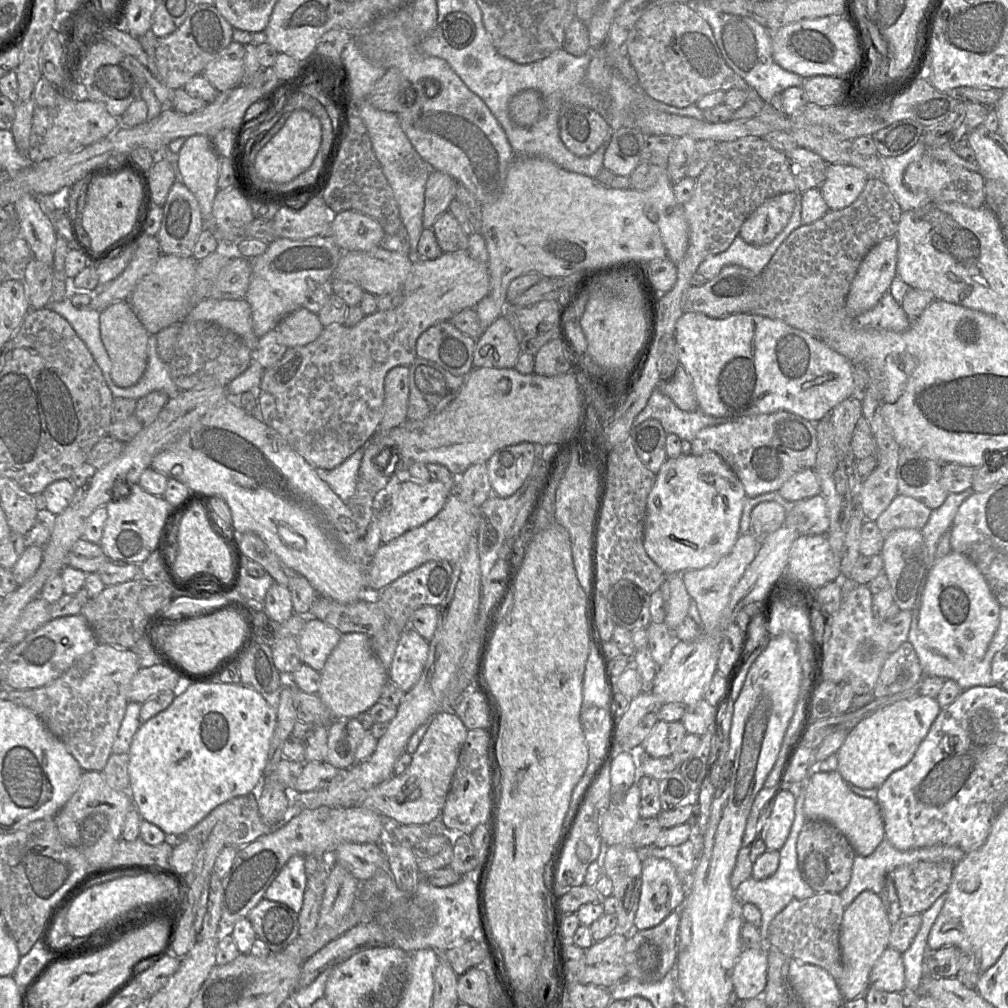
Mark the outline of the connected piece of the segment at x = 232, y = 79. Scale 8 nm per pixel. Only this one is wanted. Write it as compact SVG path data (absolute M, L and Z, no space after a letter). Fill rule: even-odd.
M232 41L201 74L218 92L231 89L242 83L244 54L244 45Z

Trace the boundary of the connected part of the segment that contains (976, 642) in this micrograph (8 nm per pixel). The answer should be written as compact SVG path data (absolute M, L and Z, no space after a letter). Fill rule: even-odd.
M951 550L928 571L918 615L918 628L928 645L953 661L981 659L998 625L1000 604L985 577L967 556Z

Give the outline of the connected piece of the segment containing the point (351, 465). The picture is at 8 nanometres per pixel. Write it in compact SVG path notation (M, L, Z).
M359 448L336 468L330 471L319 471L320 477L345 503L348 503L355 493L358 471L363 455L364 449Z

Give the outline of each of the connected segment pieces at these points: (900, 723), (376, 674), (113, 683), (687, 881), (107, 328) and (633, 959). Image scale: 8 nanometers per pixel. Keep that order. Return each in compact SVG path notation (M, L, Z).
M917 695L897 701L859 722L836 753L842 778L862 789L878 788L915 755L942 708L936 698Z
M360 632L342 634L320 671L317 695L335 719L368 711L380 699L381 691L389 681L388 670L374 654L370 640L371 636Z
M98 643L90 652L79 658L59 678L35 690L35 700L30 707L45 726L63 741L69 752L79 762L83 771L102 772L112 754L126 707L128 692L134 676L140 670L136 653L109 644Z
M688 840L678 846L658 848L654 845L637 849L641 861L648 857L662 858L669 861L675 868L676 874L683 883L687 894L692 889L693 872L696 865L695 849L692 841Z
M128 301L114 302L100 313L100 337L111 360L111 378L119 387L132 386L142 377L148 359L149 333Z
M671 912L666 919L655 927L634 930L627 935L625 944L625 962L627 977L641 982L653 983L661 980L676 963L676 936L680 924L680 912Z

